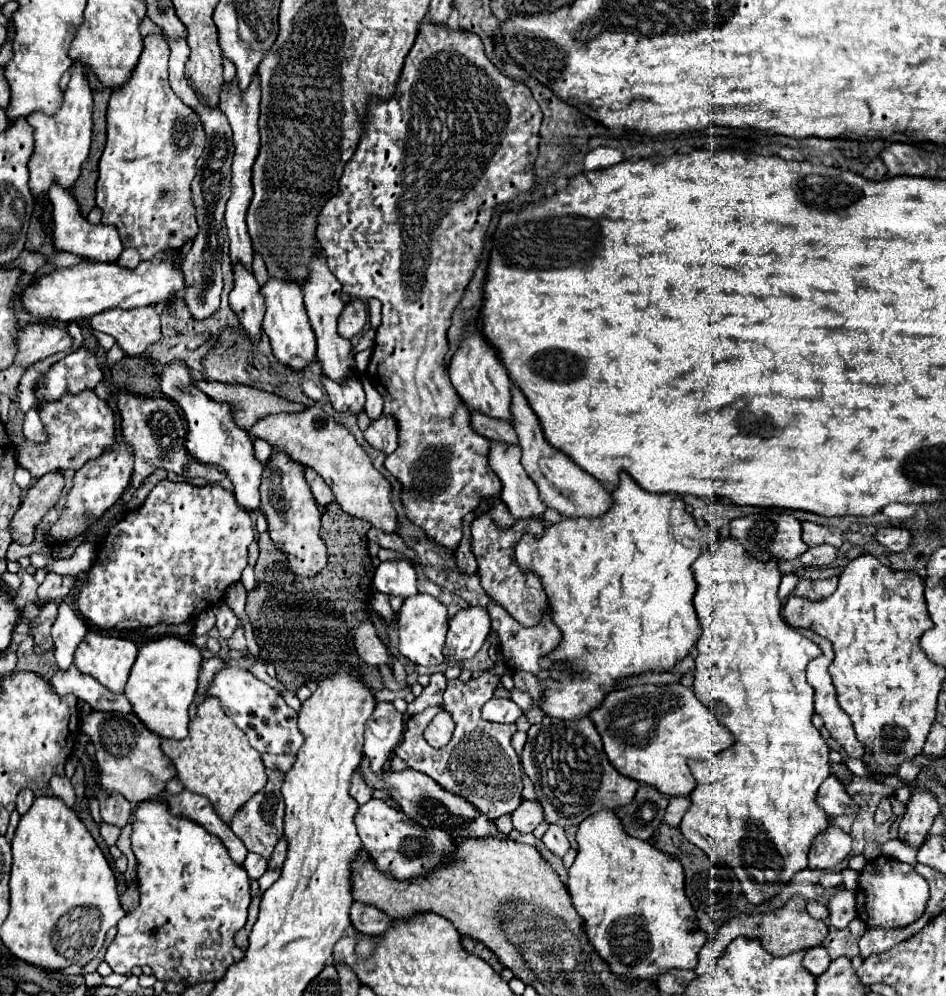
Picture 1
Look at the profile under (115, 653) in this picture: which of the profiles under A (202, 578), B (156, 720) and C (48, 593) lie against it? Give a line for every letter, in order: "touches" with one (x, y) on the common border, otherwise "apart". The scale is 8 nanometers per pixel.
A: touches (100, 630)
B: touches (131, 669)
C: apart

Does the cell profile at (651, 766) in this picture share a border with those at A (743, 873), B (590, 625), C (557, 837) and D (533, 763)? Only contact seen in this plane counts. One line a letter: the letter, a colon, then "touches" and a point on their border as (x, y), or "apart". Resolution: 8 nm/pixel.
A: touches (721, 751)
B: touches (602, 702)
C: apart
D: touches (607, 756)

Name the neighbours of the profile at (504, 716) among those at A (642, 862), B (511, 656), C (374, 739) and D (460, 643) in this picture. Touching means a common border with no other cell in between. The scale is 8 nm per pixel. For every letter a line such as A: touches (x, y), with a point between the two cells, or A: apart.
A: apart
B: apart
C: apart
D: apart

